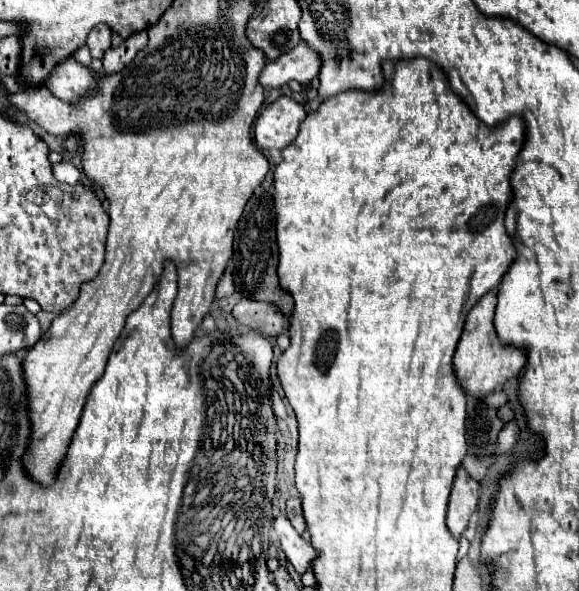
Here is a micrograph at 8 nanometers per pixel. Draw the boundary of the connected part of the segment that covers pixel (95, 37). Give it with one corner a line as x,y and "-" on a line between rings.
106,25
94,27
86,37
86,47
94,59
102,59
104,51
110,49
110,29

